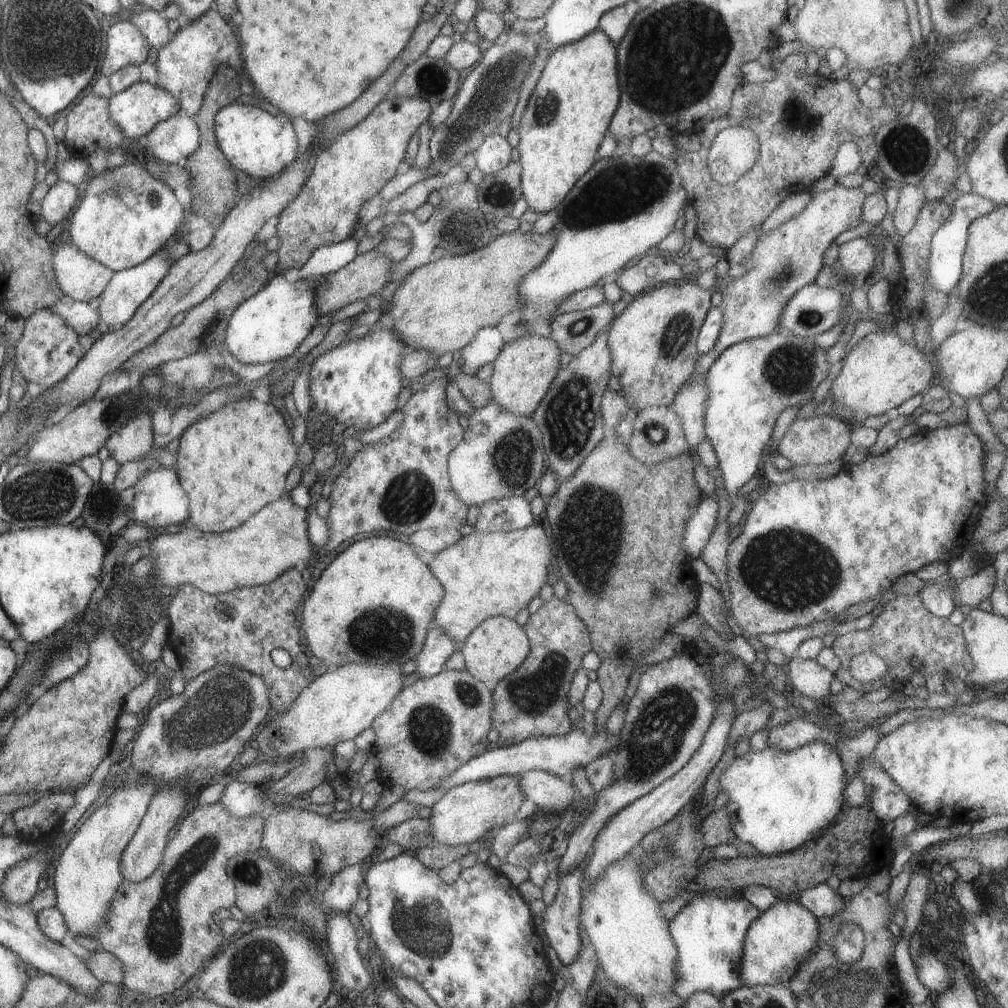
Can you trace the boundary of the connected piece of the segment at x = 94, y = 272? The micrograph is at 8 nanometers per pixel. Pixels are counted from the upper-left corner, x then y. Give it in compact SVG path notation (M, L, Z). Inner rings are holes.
M64 243L52 246L50 264L60 292L85 303L101 295L113 274L73 245Z

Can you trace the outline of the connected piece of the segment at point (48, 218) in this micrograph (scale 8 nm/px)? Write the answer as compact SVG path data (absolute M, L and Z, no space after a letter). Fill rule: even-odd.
M58 180L49 187L41 204L40 218L50 225L61 223L69 212L74 211L79 201L80 187Z

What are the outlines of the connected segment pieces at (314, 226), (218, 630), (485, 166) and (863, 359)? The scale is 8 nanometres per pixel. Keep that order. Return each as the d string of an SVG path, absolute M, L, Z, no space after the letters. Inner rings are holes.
M399 98L381 100L371 113L350 130L338 133L329 145L323 146L316 156L313 172L307 178L299 194L291 200L283 211L278 215L277 231L278 248L275 250L277 256L276 272L285 272L302 268L318 248L333 245L346 240L355 233L358 226L358 211L362 205L374 195L379 193L386 182L389 182L400 168L397 164L403 160L405 147L411 136L431 112L429 103L420 98Z
M289 568L269 584L215 595L205 594L191 584L178 587L165 608L170 626L166 644L174 649L180 660L183 681L189 682L217 665L236 666L263 680L269 694L269 706L278 711L277 714L287 712L299 692L314 679L308 663L309 653L301 644L300 625L295 617L297 605L307 587L295 568ZM273 648L287 651L291 659L289 666L280 668L273 664L269 657Z
M496 132L487 136L481 146L473 152L477 170L483 175L497 174L509 164L511 146Z
M894 330L867 333L850 348L845 356L841 361L840 371L831 382L828 395L835 402L843 404L843 408L849 408L858 418L878 416L891 408L897 408L911 396L922 393L932 383L936 375L930 355L917 350L917 346L914 344L907 344L905 338L897 336Z

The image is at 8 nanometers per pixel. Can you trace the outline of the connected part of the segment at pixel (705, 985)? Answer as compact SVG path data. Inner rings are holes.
M691 899L671 920L668 930L675 948L675 986L673 993L689 998L696 992L708 992L717 998L743 987L739 980L739 962L743 939L749 924L760 910L745 900Z

